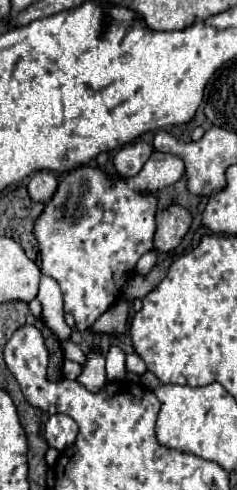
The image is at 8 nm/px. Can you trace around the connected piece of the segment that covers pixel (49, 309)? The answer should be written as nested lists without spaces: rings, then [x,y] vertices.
[[[43,275],[39,283],[37,299],[43,305],[41,317],[45,325],[59,337],[59,341],[67,341],[71,337],[71,327],[65,323],[65,317],[63,317],[63,295],[57,281]]]

